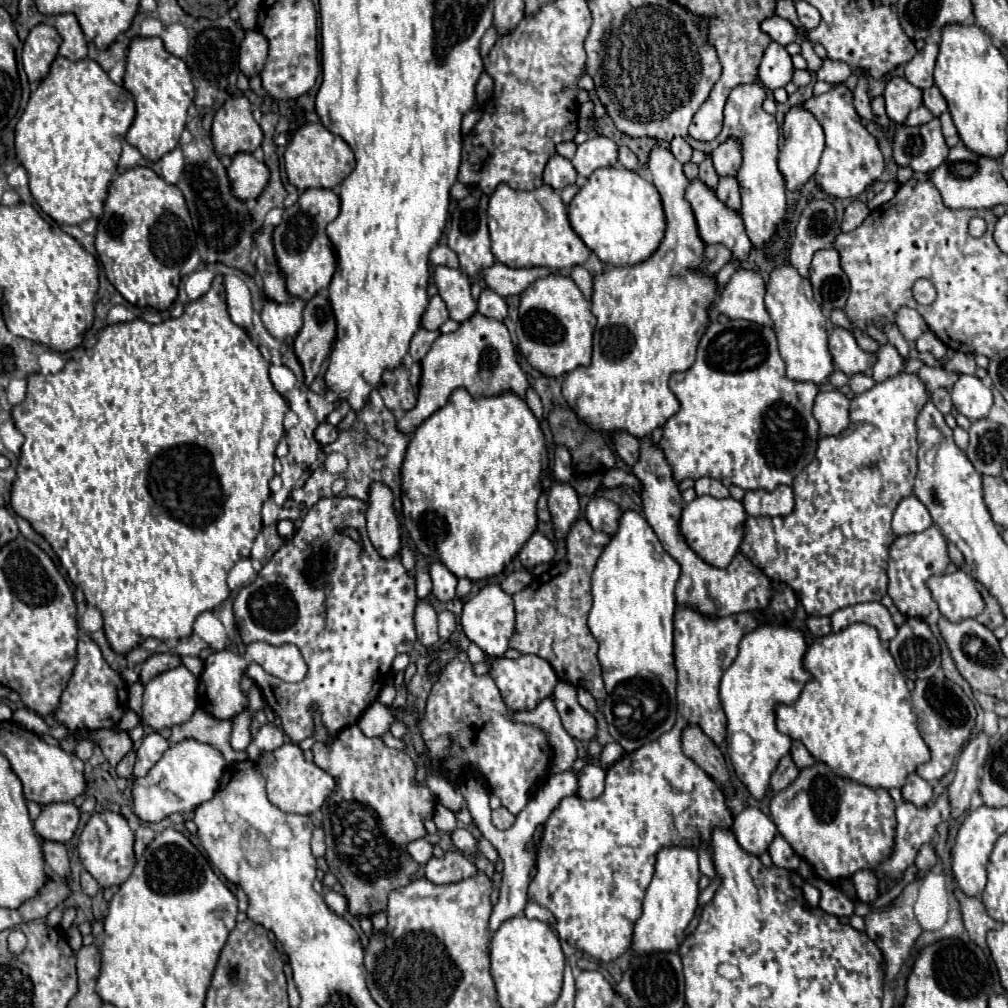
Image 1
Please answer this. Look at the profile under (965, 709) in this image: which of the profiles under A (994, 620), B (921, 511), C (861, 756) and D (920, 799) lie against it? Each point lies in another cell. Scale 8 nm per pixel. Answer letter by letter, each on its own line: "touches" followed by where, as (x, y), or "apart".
A: apart
B: apart
C: touches (919, 733)
D: touches (923, 778)

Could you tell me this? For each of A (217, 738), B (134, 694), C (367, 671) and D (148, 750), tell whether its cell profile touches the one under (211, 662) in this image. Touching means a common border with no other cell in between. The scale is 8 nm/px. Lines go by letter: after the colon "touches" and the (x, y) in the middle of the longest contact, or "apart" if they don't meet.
A: touches (213, 715)
B: apart
C: touches (245, 668)
D: apart

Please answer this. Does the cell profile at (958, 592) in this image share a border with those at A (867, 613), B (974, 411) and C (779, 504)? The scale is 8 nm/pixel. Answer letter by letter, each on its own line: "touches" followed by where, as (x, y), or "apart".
A: apart
B: apart
C: apart

